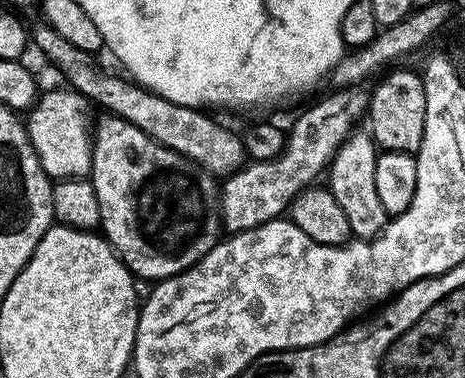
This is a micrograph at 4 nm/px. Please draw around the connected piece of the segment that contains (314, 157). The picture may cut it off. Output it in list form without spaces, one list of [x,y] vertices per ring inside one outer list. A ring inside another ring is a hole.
[[[365,85],[335,89],[334,94],[310,106],[294,123],[288,126],[286,149],[270,161],[253,161],[223,179],[220,186],[219,206],[222,225],[227,233],[250,231],[281,217],[296,195],[313,187],[318,177],[327,173],[337,150],[352,134],[358,121],[367,117],[370,108],[370,90]]]

